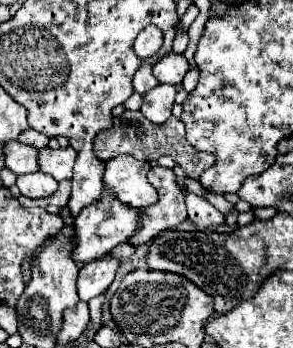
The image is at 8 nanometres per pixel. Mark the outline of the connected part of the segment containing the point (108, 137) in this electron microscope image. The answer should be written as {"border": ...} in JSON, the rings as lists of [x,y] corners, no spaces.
{"border":[[[125,110],[121,116],[113,118],[113,126],[109,130],[103,130],[95,136],[93,140],[93,150],[97,154],[97,158],[101,158],[103,162],[121,156],[121,154],[131,154],[139,160],[147,160],[147,162],[157,162],[161,156],[173,156],[173,160],[185,168],[185,172],[189,174],[189,178],[199,180],[201,172],[215,166],[215,156],[211,154],[203,154],[195,148],[191,148],[191,144],[187,144],[185,140],[185,126],[179,118],[171,116],[165,124],[151,124],[141,112],[131,112]]]}

